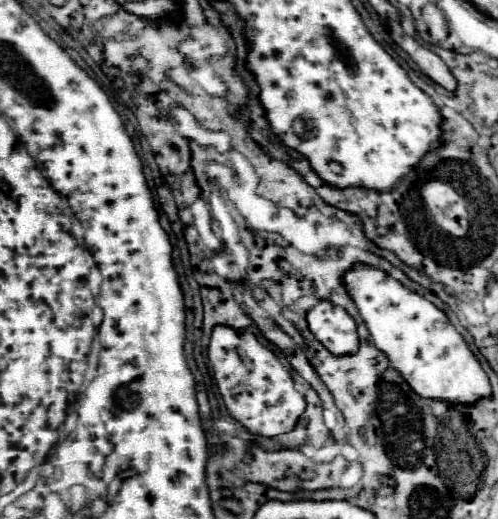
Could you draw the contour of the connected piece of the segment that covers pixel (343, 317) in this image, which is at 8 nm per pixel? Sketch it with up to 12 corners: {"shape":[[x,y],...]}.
{"shape":[[319,301],[307,313],[317,341],[341,357],[359,349],[357,323]]}

